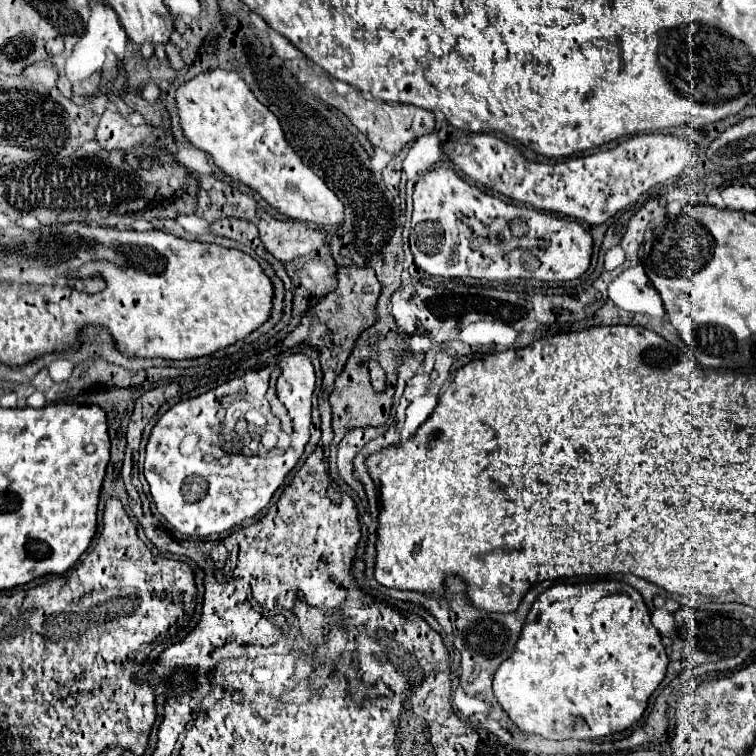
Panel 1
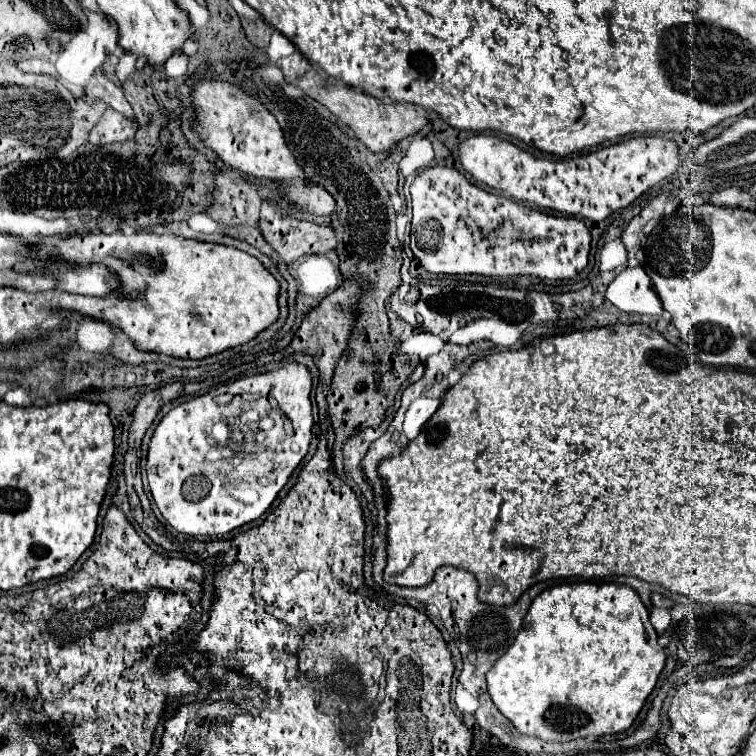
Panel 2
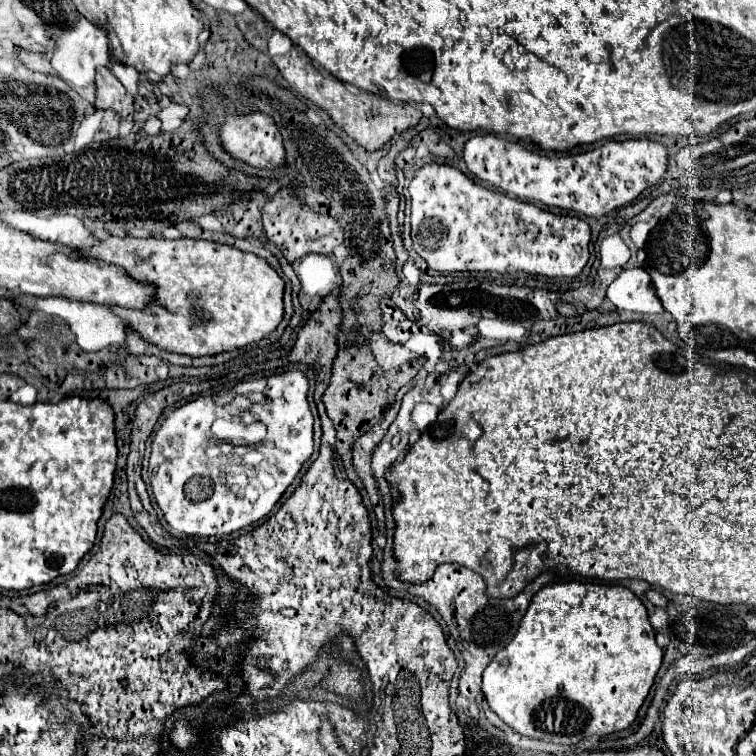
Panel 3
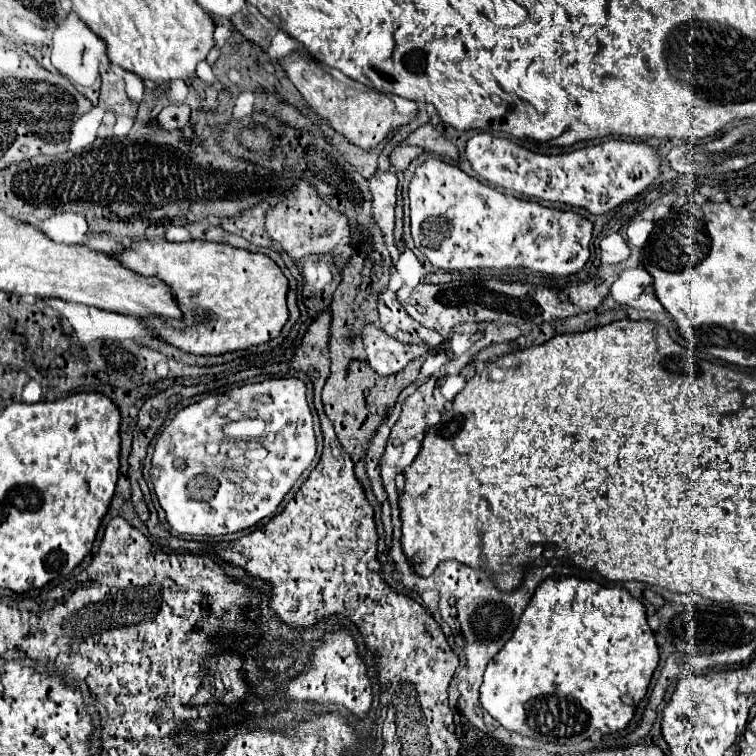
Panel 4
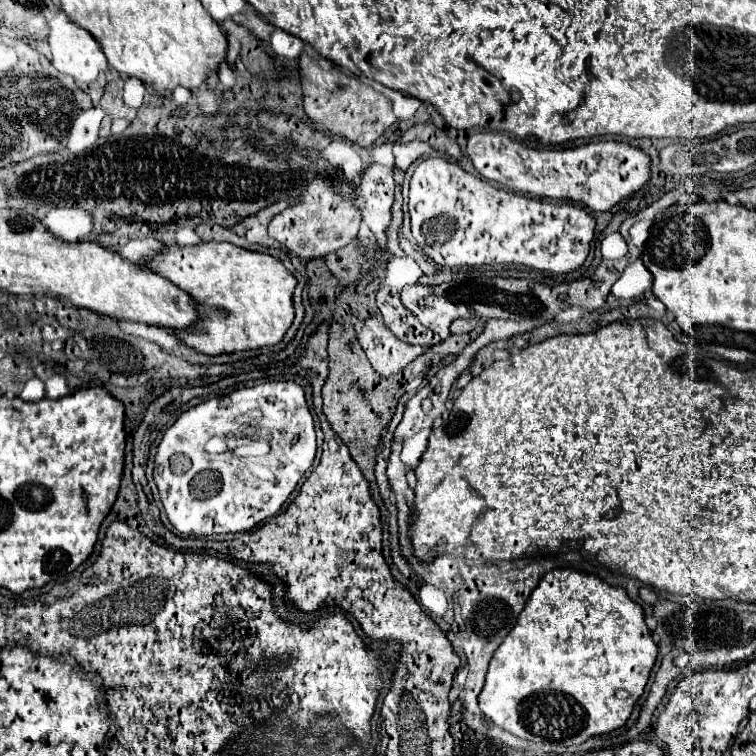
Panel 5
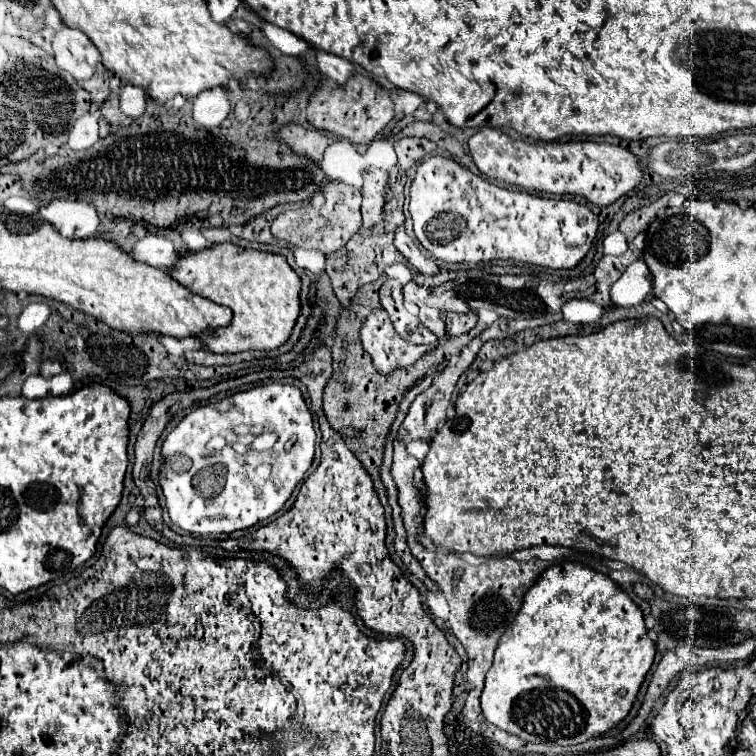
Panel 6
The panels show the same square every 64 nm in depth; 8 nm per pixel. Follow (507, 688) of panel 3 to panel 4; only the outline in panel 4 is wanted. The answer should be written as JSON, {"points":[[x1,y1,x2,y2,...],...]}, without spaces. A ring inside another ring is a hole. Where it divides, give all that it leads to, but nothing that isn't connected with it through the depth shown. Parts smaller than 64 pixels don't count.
{"points":[[548,578,534,592,514,636,488,664,480,704,512,732,554,744,578,744,594,732,610,734,630,724,658,662,660,650,646,622,646,608,626,588,600,586,580,578]]}

